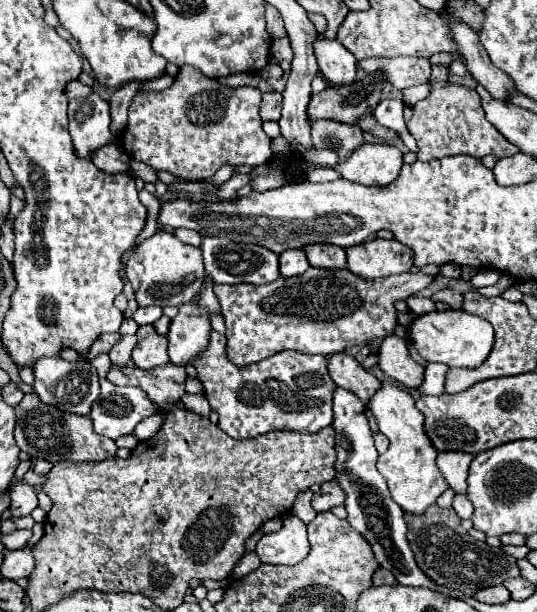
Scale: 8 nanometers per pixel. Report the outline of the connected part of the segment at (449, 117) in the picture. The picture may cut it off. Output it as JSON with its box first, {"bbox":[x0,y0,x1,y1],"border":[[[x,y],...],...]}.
{"bbox":[407,65,519,161],"border":[[[431,65],[431,77],[427,81],[431,85],[429,97],[417,101],[413,105],[413,117],[407,123],[409,133],[417,141],[417,159],[433,161],[445,155],[471,155],[471,157],[511,157],[519,153],[517,145],[509,143],[487,119],[481,107],[481,99],[475,89],[469,89],[459,83],[449,81],[449,65]]]}

